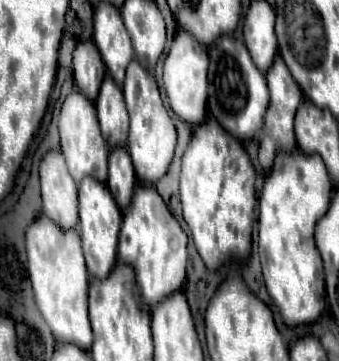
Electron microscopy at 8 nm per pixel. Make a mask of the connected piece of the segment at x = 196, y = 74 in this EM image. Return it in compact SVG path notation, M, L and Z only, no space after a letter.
M178 31L170 53L164 61L164 91L172 111L188 125L202 125L206 119L206 95L208 95L208 53L206 49L186 31Z

